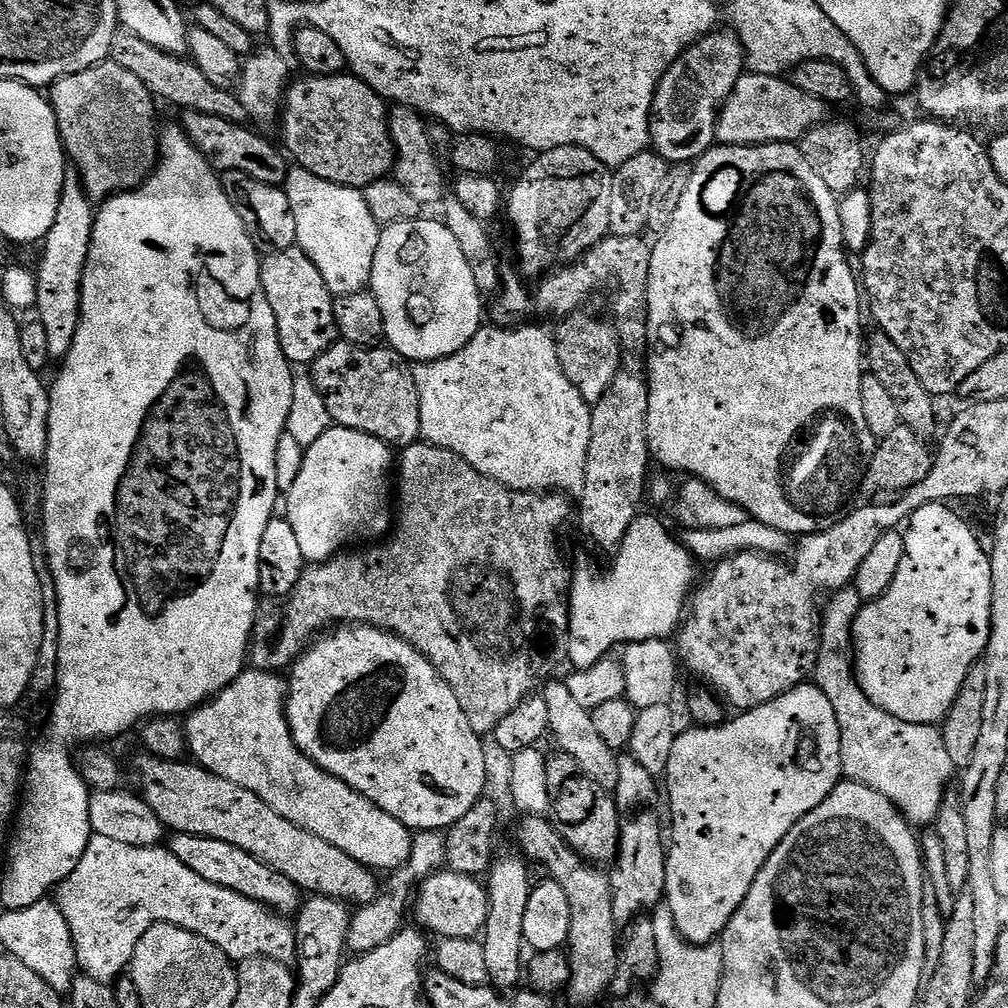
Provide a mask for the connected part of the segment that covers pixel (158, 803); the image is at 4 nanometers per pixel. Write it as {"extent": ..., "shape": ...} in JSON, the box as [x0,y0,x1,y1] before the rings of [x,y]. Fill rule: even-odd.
{"extent":[136,754,378,906],"shape":[[[140,754],[137,758],[136,776],[140,779],[139,795],[150,806],[150,810],[158,814],[165,829],[173,833],[185,832],[195,836],[214,838],[218,842],[230,842],[230,846],[238,846],[238,850],[246,850],[246,854],[258,858],[258,862],[266,862],[270,870],[278,870],[278,874],[290,878],[290,882],[294,882],[304,894],[329,896],[352,906],[369,904],[370,901],[376,899],[378,876],[373,869],[350,858],[346,850],[338,850],[338,846],[330,846],[330,842],[318,838],[318,834],[310,834],[294,826],[294,822],[286,822],[286,818],[282,818],[282,814],[277,814],[275,810],[270,810],[270,806],[266,806],[266,802],[258,798],[258,794],[242,786],[234,786],[234,782],[226,782],[226,778],[218,778],[213,772],[207,772],[195,762],[160,760],[156,756],[147,754]]]}

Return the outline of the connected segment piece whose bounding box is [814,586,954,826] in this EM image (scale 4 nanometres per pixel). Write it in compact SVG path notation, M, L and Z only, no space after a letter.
M854 586L843 588L841 592L831 593L830 599L822 608L820 648L816 652L814 683L816 687L823 690L826 698L830 698L830 706L834 706L834 714L838 718L840 766L847 779L853 780L855 784L870 786L870 790L878 790L878 794L882 794L882 798L891 802L909 824L932 826L935 825L936 816L940 813L944 793L949 791L951 784L948 783L951 780L953 783L954 780L954 765L950 762L950 754L946 750L944 734L935 724L902 722L891 716L886 710L874 706L874 702L870 702L870 698L866 698L866 694L862 694L854 675L852 653L852 623L861 607L860 595Z

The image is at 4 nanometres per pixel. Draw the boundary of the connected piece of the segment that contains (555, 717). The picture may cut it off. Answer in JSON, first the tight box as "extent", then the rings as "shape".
{"extent":[542,682,620,789],"shape":[[[548,682],[543,685],[542,695],[550,717],[548,731],[551,739],[556,739],[555,747],[561,752],[570,754],[570,758],[574,758],[574,762],[578,762],[578,770],[582,770],[582,774],[586,774],[586,778],[598,782],[598,786],[603,788],[616,789],[618,786],[618,762],[620,761],[617,749],[606,746],[606,742],[602,742],[602,738],[594,726],[591,711],[586,706],[581,706],[570,695],[567,683],[552,683]]]}

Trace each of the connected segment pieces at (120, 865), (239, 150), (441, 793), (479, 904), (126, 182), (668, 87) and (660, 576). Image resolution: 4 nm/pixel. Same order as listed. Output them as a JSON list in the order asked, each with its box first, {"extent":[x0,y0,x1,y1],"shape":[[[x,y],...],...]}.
[{"extent":[54,835,296,984],"shape":[[[93,835],[74,870],[55,889],[54,900],[70,928],[79,971],[103,984],[112,984],[129,971],[142,934],[155,924],[173,924],[182,930],[190,930],[206,938],[206,942],[214,942],[214,946],[234,962],[265,956],[291,965],[296,958],[296,930],[289,921],[288,924],[284,921],[287,919],[263,904],[242,898],[242,894],[234,894],[234,890],[198,878],[194,870],[182,866],[182,862],[178,862],[178,858],[164,846],[126,846],[126,842],[110,842],[110,838]]]},{"extent":[182,112,290,188],"shape":[[[184,112],[182,118],[182,127],[188,140],[208,159],[217,173],[241,172],[275,188],[283,185],[290,167],[289,157],[279,147],[276,149],[266,137],[251,132],[256,130],[244,124],[235,124],[226,118],[214,118],[214,114]]]},{"extent":[286,626,488,832],"shape":[[[340,626],[324,635],[291,665],[292,677],[287,677],[286,680],[288,725],[298,750],[302,750],[302,754],[306,754],[306,758],[313,760],[322,771],[329,772],[334,778],[346,782],[346,786],[350,786],[358,794],[370,798],[370,802],[386,810],[386,814],[394,814],[394,818],[398,818],[398,822],[405,824],[409,830],[438,832],[451,828],[454,822],[458,822],[458,818],[462,818],[462,814],[466,814],[466,810],[470,810],[470,806],[474,806],[474,802],[482,799],[485,795],[484,787],[488,784],[488,760],[484,757],[481,733],[475,732],[470,726],[454,690],[418,649],[393,632],[383,632],[380,628],[367,626]]]},{"extent":[414,870,488,938],"shape":[[[441,870],[419,881],[414,896],[415,923],[436,938],[476,938],[483,933],[488,917],[488,890],[477,877]]]},{"extent":[50,62,161,202],"shape":[[[105,62],[84,68],[73,76],[64,76],[51,85],[50,103],[67,159],[80,171],[80,180],[93,202],[103,202],[117,192],[139,188],[152,175],[161,151],[155,120],[158,104],[152,92],[130,70],[122,70],[115,62]]]},{"extent":[648,30,745,165],"shape":[[[713,30],[689,46],[673,62],[670,70],[666,70],[666,74],[654,94],[652,117],[648,127],[650,148],[663,160],[667,160],[669,165],[692,164],[716,144],[716,120],[720,117],[720,112],[730,98],[734,86],[738,86],[738,78],[745,75],[744,47],[740,45],[739,36],[731,30],[720,31]]]},{"extent":[566,514,698,669],"shape":[[[647,514],[637,516],[630,530],[626,530],[611,560],[612,569],[605,576],[596,576],[595,570],[588,564],[582,565],[577,572],[575,569],[571,573],[570,587],[566,592],[568,605],[568,655],[566,660],[567,663],[572,663],[573,669],[594,666],[611,653],[608,652],[611,648],[618,647],[619,649],[621,646],[630,644],[643,644],[645,640],[667,641],[679,629],[686,615],[686,605],[689,603],[694,585],[698,580],[697,561],[677,537],[675,540],[664,529],[663,522],[656,516],[647,516]]]}]

